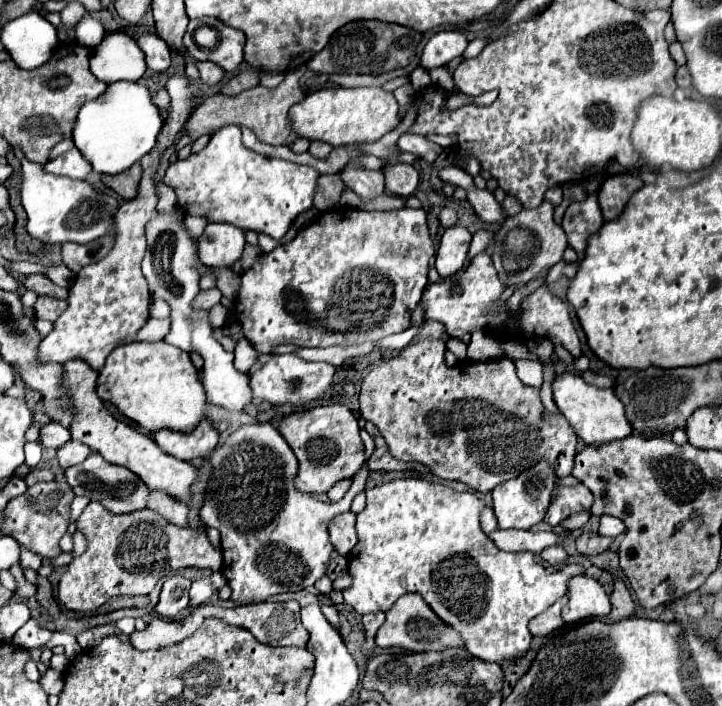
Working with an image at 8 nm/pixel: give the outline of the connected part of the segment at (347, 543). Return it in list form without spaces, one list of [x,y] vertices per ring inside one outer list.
[[[354,512],[338,514],[330,524],[330,542],[334,544],[336,552],[342,554],[342,556],[348,556],[358,542],[354,524],[356,524],[356,514]]]

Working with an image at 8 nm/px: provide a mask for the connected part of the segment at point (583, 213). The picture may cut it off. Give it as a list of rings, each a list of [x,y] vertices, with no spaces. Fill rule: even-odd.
[[[590,194],[582,202],[572,202],[562,220],[568,246],[574,248],[578,254],[584,254],[588,246],[588,238],[594,232],[598,232],[602,224],[604,224],[604,218],[602,218],[596,194]]]

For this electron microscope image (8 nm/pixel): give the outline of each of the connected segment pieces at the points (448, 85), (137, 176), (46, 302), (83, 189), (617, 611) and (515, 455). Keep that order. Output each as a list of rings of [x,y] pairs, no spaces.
[[[444,67],[434,68],[428,72],[430,77],[433,78],[433,84],[437,84],[444,90],[454,90],[454,82],[452,82],[452,76],[448,74],[448,70]]]
[[[134,164],[134,168],[128,168],[114,176],[102,176],[102,182],[110,188],[114,188],[124,200],[134,200],[138,194],[138,186],[142,180],[142,166]]]
[[[44,296],[44,298],[38,298],[34,310],[36,310],[36,318],[54,322],[66,310],[66,300],[56,300],[56,298]]]
[[[20,159],[22,184],[21,204],[28,214],[28,234],[42,244],[88,244],[104,234],[108,234],[114,224],[116,210],[120,208],[118,200],[110,194],[94,188],[86,180],[72,180],[66,176],[54,176],[44,170],[42,164]]]
[[[614,574],[614,592],[610,596],[610,602],[612,602],[612,612],[610,616],[604,618],[606,624],[614,624],[614,622],[620,622],[620,620],[626,620],[626,618],[632,618],[636,614],[636,602],[632,600],[632,594],[630,590],[624,586],[622,580],[618,580],[618,576]]]
[[[424,320],[412,342],[398,352],[386,352],[382,364],[372,368],[362,382],[358,396],[360,414],[364,420],[374,422],[380,428],[392,456],[404,462],[420,462],[438,478],[464,482],[482,494],[492,492],[498,484],[522,474],[542,460],[550,464],[550,468],[556,472],[556,478],[570,476],[574,468],[578,434],[568,420],[560,412],[550,416],[544,414],[538,388],[520,382],[510,358],[498,358],[490,362],[466,360],[458,362],[454,368],[448,368],[444,362],[446,344],[438,338],[442,328],[444,326],[436,320]]]

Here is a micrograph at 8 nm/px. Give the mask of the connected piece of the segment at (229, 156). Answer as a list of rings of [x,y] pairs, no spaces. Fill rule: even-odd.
[[[224,126],[212,134],[202,152],[170,164],[164,182],[176,190],[178,208],[186,214],[202,214],[208,222],[230,222],[242,230],[264,232],[280,240],[294,218],[314,206],[318,178],[320,174],[310,166],[248,150],[242,144],[240,128]],[[184,204],[190,208],[184,210]]]

